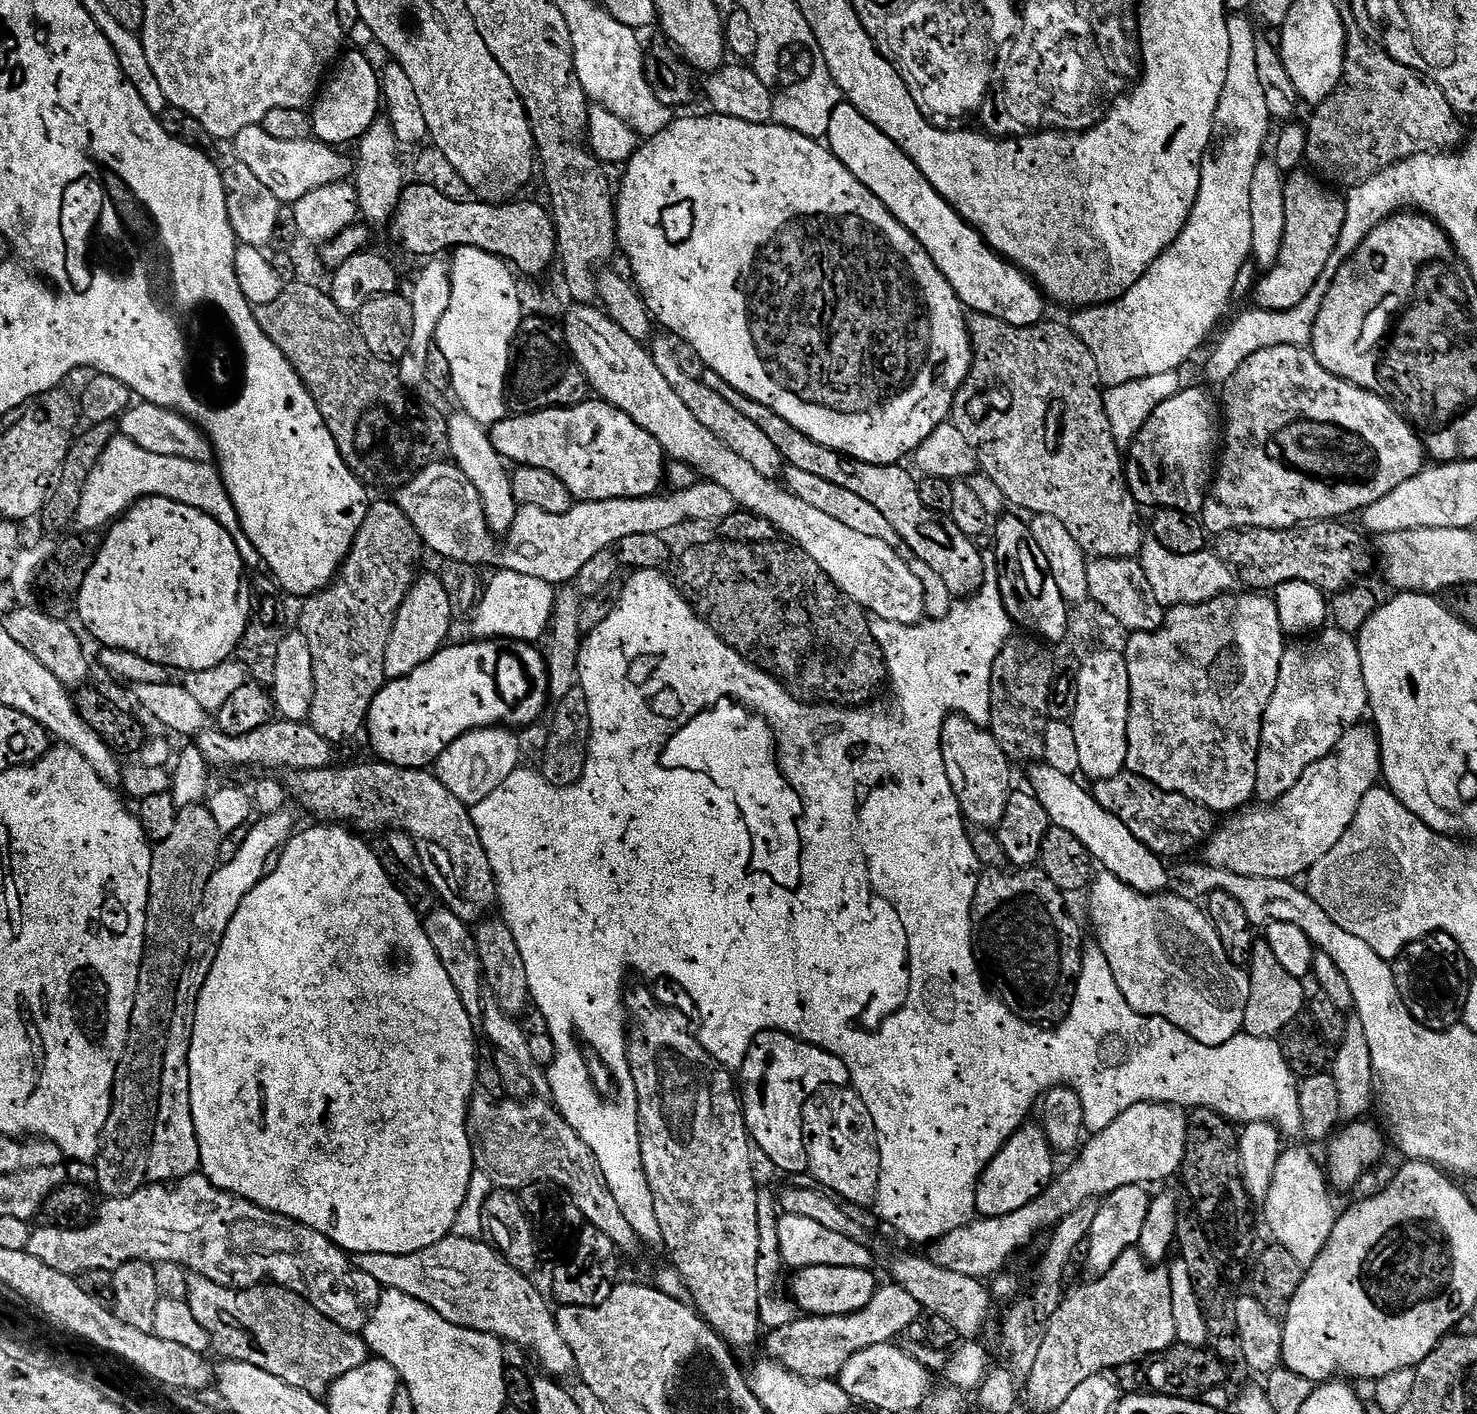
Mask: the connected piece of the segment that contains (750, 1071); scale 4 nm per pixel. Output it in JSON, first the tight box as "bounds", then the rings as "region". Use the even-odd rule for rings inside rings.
{"bounds":[740,1032,849,1172],"region":[[[763,1032],[744,1059],[740,1071],[744,1120],[755,1147],[772,1159],[776,1168],[784,1172],[804,1172],[808,1167],[808,1142],[804,1117],[812,1095],[829,1086],[849,1083],[848,1068],[840,1057],[791,1036],[788,1032]]]}

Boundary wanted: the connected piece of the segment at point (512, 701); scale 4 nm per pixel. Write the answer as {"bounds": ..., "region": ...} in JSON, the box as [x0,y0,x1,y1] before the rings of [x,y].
{"bounds":[426,639,550,761],"region":[[[499,639],[467,643],[449,643],[426,661],[426,712],[434,712],[436,761],[455,740],[462,738],[462,734],[472,732],[475,728],[498,726],[503,722],[509,725],[534,723],[543,714],[544,703],[548,700],[550,668],[545,661],[545,653],[535,643],[501,642]]]}

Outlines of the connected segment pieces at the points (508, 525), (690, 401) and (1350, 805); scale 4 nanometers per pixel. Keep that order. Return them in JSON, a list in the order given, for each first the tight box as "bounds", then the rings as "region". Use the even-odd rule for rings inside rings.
[{"bounds":[447,411,520,537],"region":[[[461,411],[447,417],[449,455],[479,494],[489,531],[497,537],[509,535],[514,530],[520,515],[520,506],[516,503],[512,492],[509,467],[493,446],[489,431],[478,423],[469,411]]]},{"bounds":[650,336,786,481],"region":[[[664,336],[653,338],[652,344],[650,343],[650,351],[658,370],[662,370],[662,376],[676,389],[682,402],[686,402],[689,416],[698,418],[698,422],[702,422],[704,429],[710,430],[710,434],[714,434],[714,438],[722,441],[731,452],[738,454],[738,458],[750,462],[750,466],[754,466],[754,470],[758,470],[758,474],[767,476],[769,480],[779,481],[785,475],[786,461],[784,455],[778,450],[778,446],[767,437],[767,434],[758,425],[750,418],[746,418],[746,414],[742,414],[742,410],[738,410],[730,402],[726,402],[726,398],[722,398],[722,394],[718,394],[715,386],[711,383],[708,385],[706,381],[699,380],[698,377],[691,376],[688,372],[683,372],[680,369],[680,360],[676,357],[671,342],[667,340],[669,337]]]},{"bounds":[1203,726,1382,881],"region":[[[1357,726],[1348,729],[1344,736],[1338,742],[1338,746],[1326,758],[1322,758],[1318,762],[1314,762],[1314,766],[1306,766],[1306,774],[1302,774],[1302,778],[1298,778],[1298,782],[1294,785],[1285,796],[1280,796],[1276,800],[1265,803],[1264,808],[1252,808],[1253,806],[1245,806],[1229,815],[1224,825],[1217,827],[1215,831],[1208,837],[1203,845],[1205,865],[1209,869],[1219,869],[1222,872],[1232,872],[1234,875],[1247,876],[1250,879],[1282,879],[1295,881],[1296,876],[1303,877],[1316,863],[1322,858],[1326,858],[1326,854],[1330,854],[1330,850],[1334,850],[1334,846],[1338,846],[1338,842],[1342,838],[1342,834],[1346,834],[1346,830],[1350,830],[1350,822],[1354,822],[1354,814],[1358,814],[1358,806],[1362,806],[1362,798],[1366,798],[1366,794],[1371,788],[1377,787],[1378,781],[1382,776],[1380,766],[1380,737],[1376,735],[1371,727]]]}]

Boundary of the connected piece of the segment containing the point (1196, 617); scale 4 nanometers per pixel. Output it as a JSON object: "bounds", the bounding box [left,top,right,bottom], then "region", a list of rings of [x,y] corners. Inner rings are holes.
{"bounds":[1126,592,1286,788],"region":[[[1244,592],[1241,596],[1229,594],[1214,597],[1213,600],[1204,604],[1194,604],[1187,609],[1188,617],[1180,620],[1177,624],[1169,623],[1156,632],[1134,632],[1127,638],[1128,648],[1126,655],[1128,658],[1128,673],[1130,674],[1130,684],[1136,684],[1136,712],[1129,712],[1128,726],[1128,760],[1127,771],[1134,768],[1144,768],[1152,780],[1160,780],[1160,788],[1166,787],[1166,768],[1168,768],[1168,746],[1180,746],[1180,728],[1202,728],[1202,716],[1216,716],[1216,714],[1264,714],[1268,708],[1268,703],[1272,700],[1272,695],[1278,684],[1278,674],[1284,650],[1286,647],[1286,635],[1282,628],[1281,619],[1278,618],[1278,606],[1271,595],[1255,596],[1252,592]]]}

